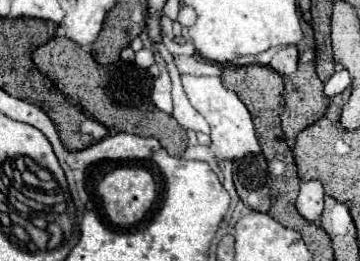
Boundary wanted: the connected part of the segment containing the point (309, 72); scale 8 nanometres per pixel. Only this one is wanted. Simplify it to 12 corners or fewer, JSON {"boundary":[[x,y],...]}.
{"boundary":[[305,21],[299,69],[285,77],[281,126],[289,147],[329,107]]}

